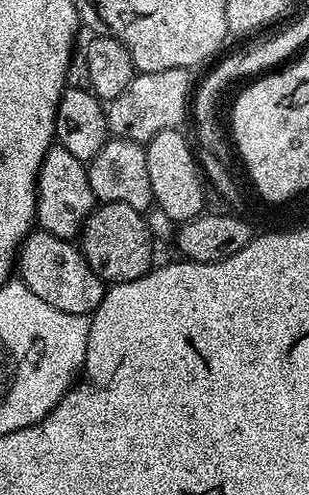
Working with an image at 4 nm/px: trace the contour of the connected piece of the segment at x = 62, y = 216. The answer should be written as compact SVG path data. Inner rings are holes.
M59 146L48 149L46 158L40 167L40 176L36 179L36 219L39 231L54 234L56 238L75 241L79 237L80 229L83 228L86 218L92 213L98 201L94 190L90 190L90 178L85 161L74 158L70 150Z

